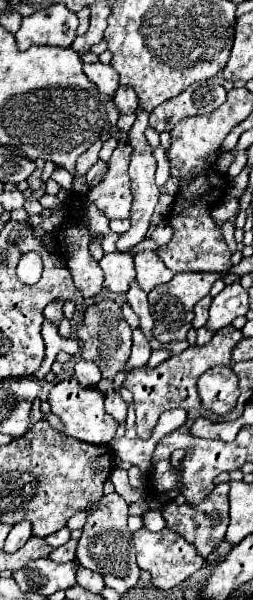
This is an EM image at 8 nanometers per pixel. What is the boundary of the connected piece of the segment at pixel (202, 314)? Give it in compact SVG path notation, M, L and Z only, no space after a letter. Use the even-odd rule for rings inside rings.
M207 295L205 299L201 299L201 301L195 305L195 319L193 319L193 323L191 323L193 329L199 329L199 327L203 327L203 325L207 323L209 305L211 305L211 295Z

